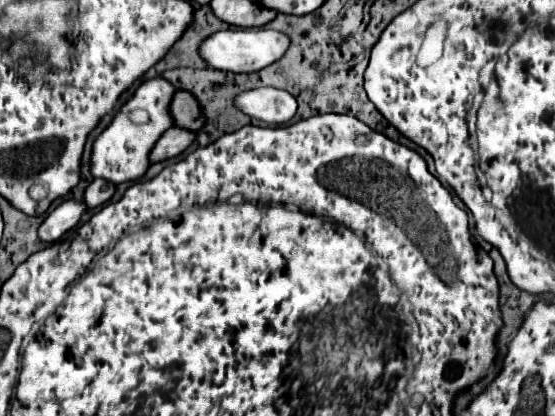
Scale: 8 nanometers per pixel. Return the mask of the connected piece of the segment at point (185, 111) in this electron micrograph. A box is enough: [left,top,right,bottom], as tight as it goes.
[171,90,203,132]

